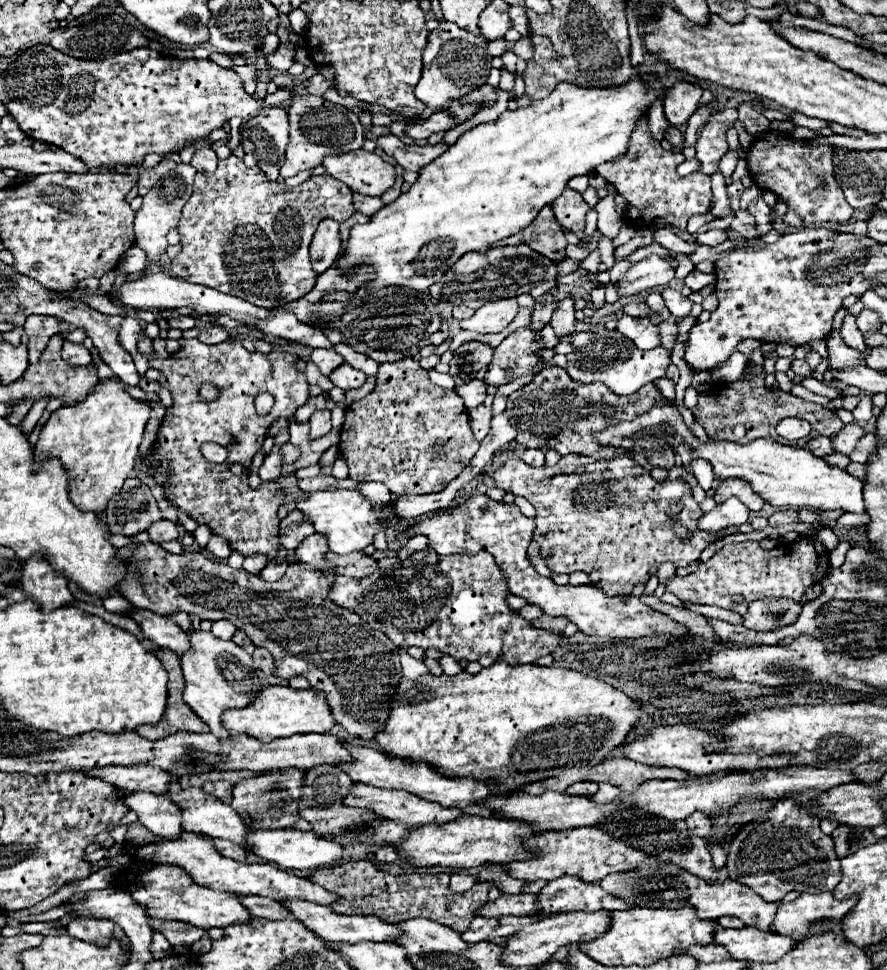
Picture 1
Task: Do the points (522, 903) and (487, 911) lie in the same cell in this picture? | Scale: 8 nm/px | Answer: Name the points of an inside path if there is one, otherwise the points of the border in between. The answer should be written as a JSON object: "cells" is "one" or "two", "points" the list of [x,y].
{"cells":"one","points":[[504,908]]}

